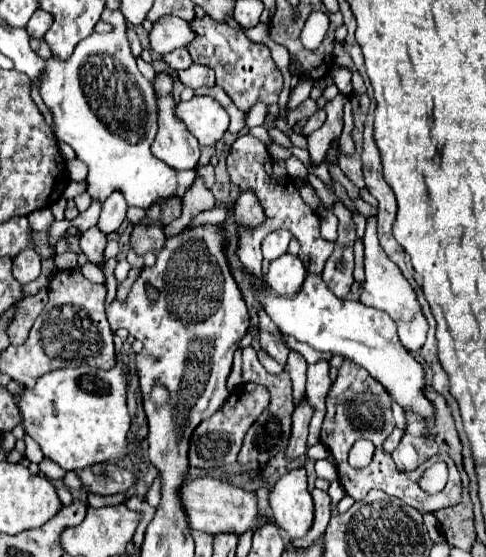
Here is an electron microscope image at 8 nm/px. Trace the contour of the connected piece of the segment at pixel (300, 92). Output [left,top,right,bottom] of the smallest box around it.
[290,79,312,107]

